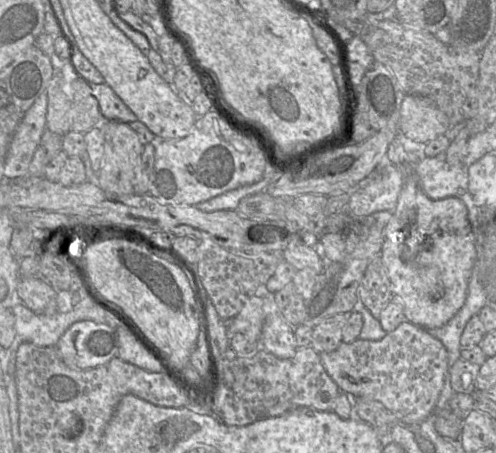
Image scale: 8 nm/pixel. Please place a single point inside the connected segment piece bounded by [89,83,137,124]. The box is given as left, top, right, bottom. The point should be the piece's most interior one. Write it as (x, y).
(112, 108)

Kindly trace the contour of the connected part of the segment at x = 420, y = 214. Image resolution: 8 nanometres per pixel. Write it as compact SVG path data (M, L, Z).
M414 166L396 167L400 167L403 171L403 188L401 190L397 205L392 211L391 218L386 225L383 245L379 256L392 285L392 291L395 295L395 298L399 298L403 303L404 313L407 321L425 329L440 328L446 325L459 312L459 310L463 307L467 297L468 284L474 260L476 258L474 236L471 230L471 225L468 221L468 212L462 201L457 198L444 198L441 200L430 199L420 188L417 176L414 171Z

